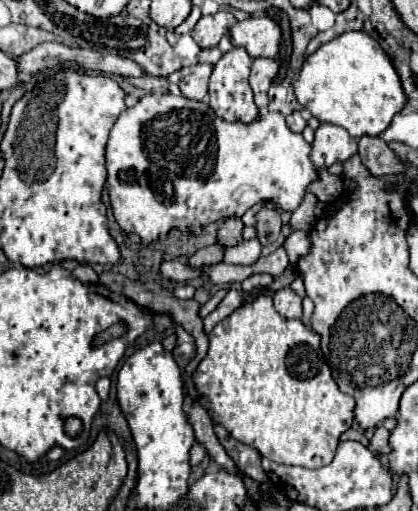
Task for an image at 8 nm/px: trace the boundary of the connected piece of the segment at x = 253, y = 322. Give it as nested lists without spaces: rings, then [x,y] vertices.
[[[257,296],[215,324],[209,334],[207,356],[193,372],[193,384],[199,392],[199,404],[209,412],[213,422],[221,424],[235,440],[253,446],[261,456],[277,464],[297,464],[303,468],[329,464],[341,434],[353,424],[355,400],[337,388],[319,350],[319,334],[305,328],[301,320],[279,316],[271,296]]]

